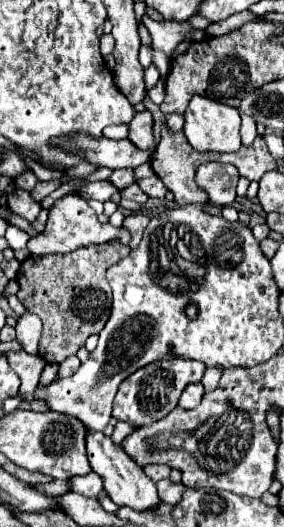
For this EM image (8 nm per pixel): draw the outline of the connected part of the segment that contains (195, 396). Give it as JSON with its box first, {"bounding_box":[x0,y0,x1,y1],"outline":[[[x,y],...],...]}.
{"bounding_box":[179,383,203,409],"outline":[[[193,383],[193,385],[187,385],[185,387],[185,393],[181,395],[179,399],[179,407],[183,409],[193,409],[197,403],[201,403],[201,397],[203,397],[203,385],[201,383]]]}

